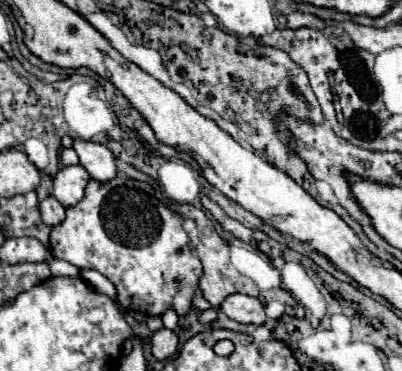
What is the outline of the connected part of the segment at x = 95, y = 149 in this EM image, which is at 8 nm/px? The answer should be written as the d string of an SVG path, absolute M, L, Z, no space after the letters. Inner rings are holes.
M74 139L74 151L80 157L80 165L92 175L92 179L106 183L118 175L116 159L104 145Z

